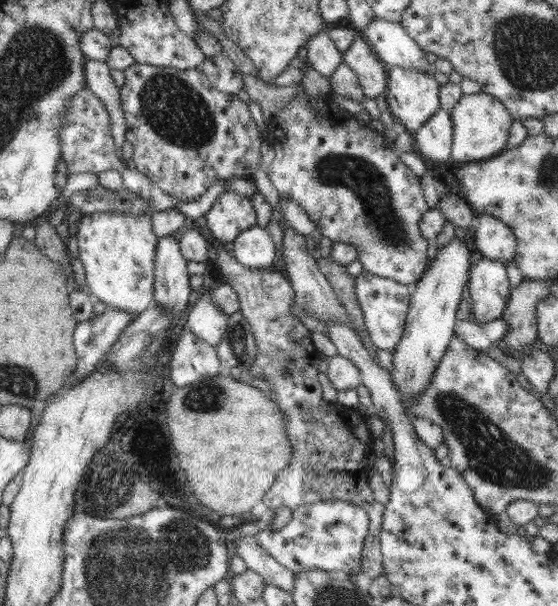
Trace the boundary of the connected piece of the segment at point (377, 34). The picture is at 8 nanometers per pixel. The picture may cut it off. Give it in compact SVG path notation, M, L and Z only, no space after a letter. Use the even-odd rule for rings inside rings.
M374 18L360 35L386 67L432 73L433 69L422 48L418 47L399 23Z

